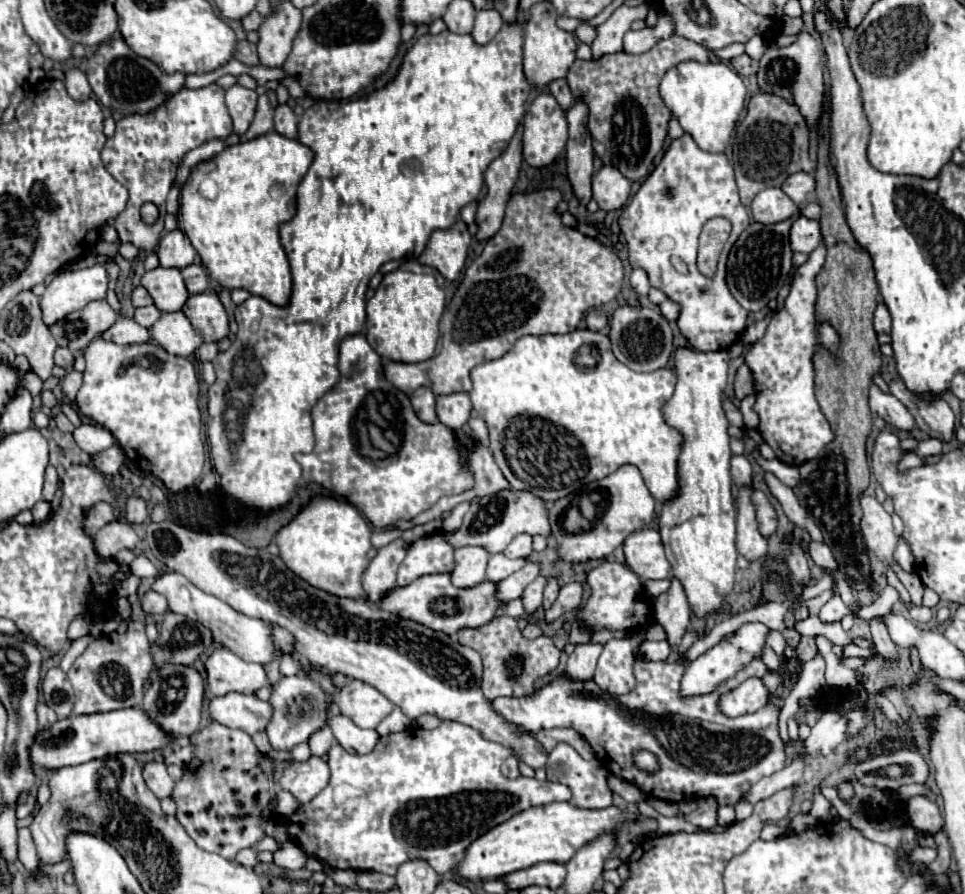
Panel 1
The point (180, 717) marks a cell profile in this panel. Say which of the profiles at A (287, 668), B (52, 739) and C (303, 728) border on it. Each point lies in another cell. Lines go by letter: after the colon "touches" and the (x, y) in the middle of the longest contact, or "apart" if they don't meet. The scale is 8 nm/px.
A: apart
B: touches (155, 723)
C: apart

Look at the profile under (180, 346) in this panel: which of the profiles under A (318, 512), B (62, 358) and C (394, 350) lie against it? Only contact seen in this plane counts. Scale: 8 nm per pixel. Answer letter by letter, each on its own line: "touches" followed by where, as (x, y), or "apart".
A: apart
B: apart
C: apart

